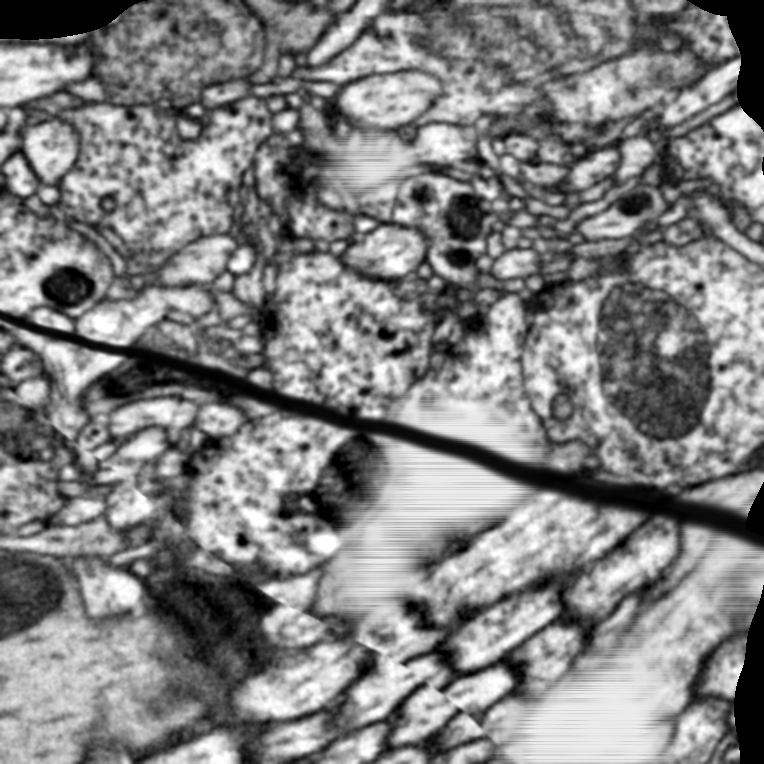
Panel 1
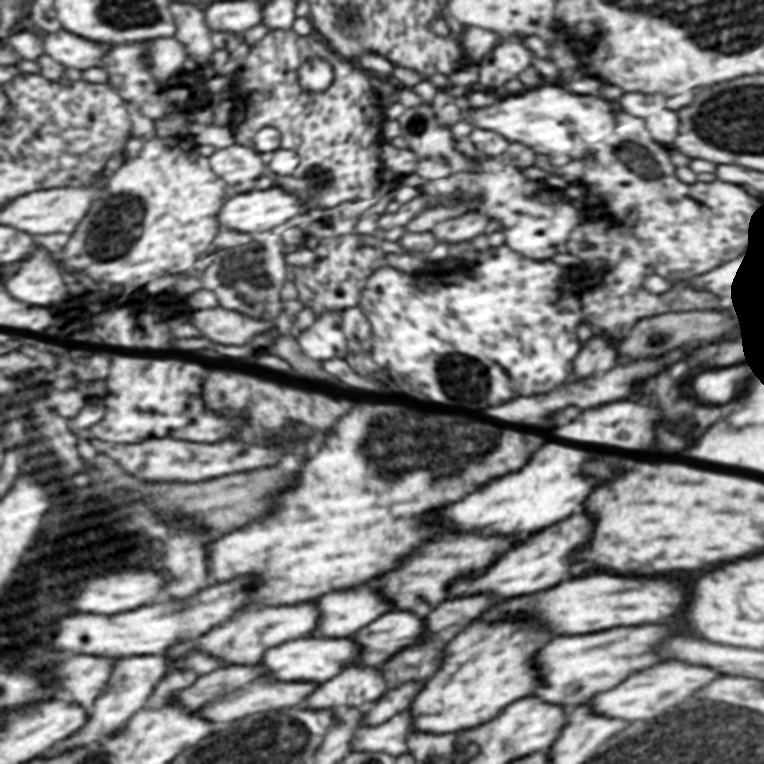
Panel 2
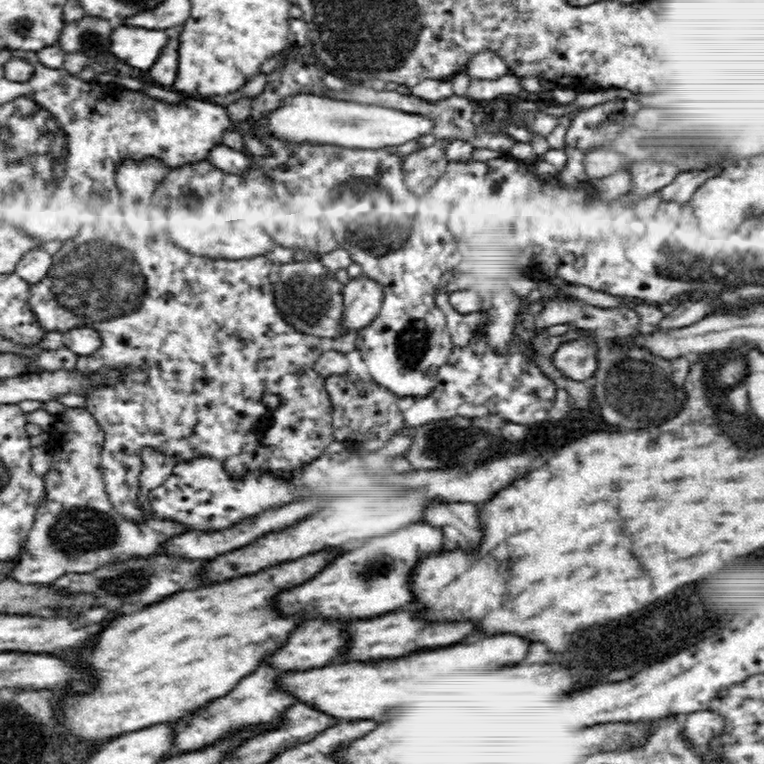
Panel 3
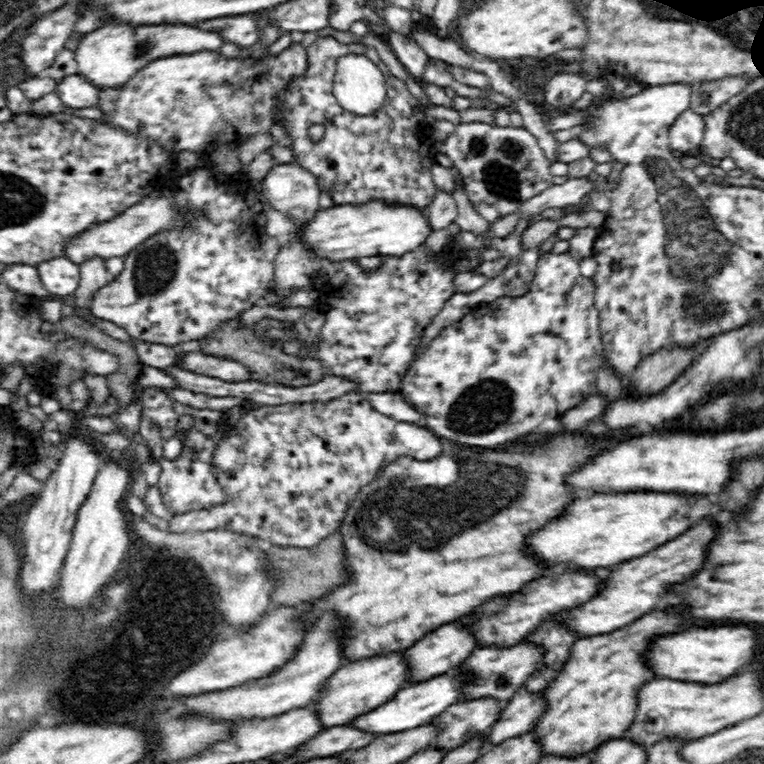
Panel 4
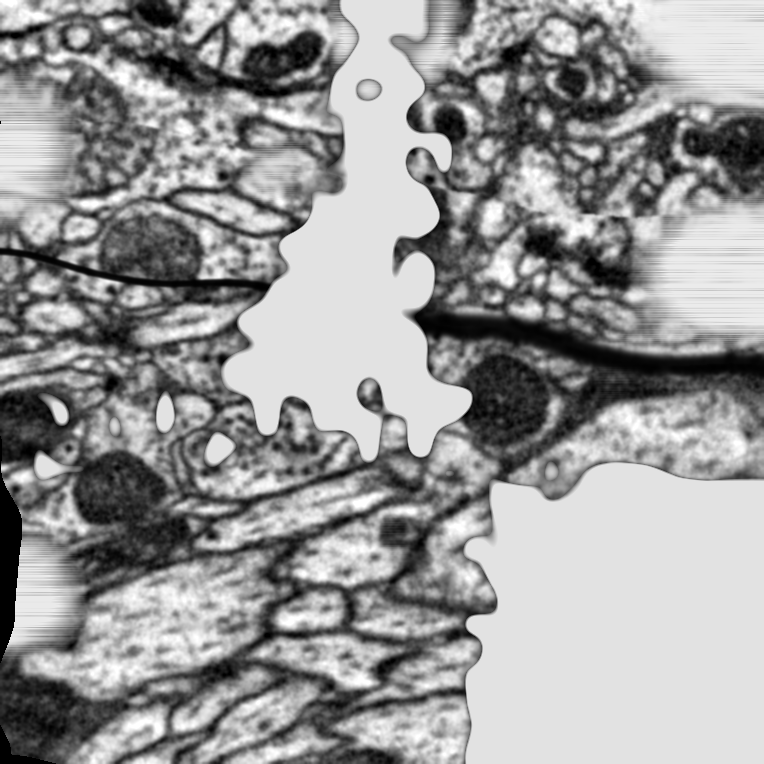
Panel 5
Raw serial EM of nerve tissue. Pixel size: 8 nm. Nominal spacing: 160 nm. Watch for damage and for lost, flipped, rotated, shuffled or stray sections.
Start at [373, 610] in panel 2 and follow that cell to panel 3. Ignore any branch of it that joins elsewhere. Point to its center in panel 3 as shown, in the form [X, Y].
[254, 701]

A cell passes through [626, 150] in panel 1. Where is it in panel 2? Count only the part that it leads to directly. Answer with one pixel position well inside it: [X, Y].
[662, 122]

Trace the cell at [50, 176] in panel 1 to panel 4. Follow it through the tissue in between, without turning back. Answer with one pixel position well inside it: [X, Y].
[111, 57]

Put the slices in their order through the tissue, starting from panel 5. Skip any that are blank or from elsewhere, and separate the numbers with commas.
5, 3, 2, 4, 1

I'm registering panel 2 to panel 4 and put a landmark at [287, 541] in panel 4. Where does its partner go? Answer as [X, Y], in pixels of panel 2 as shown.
[260, 472]

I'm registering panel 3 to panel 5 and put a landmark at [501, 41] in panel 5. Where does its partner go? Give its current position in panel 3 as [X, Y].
[442, 57]

